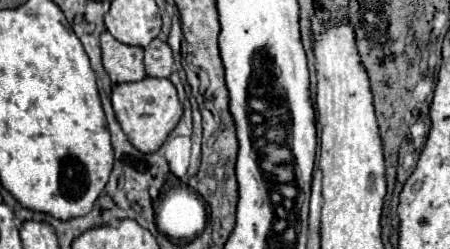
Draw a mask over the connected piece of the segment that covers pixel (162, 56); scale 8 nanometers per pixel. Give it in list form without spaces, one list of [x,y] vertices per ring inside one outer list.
[[[155,38],[145,48],[145,70],[147,70],[147,76],[153,76],[153,78],[169,78],[173,70],[173,54],[167,42]]]

